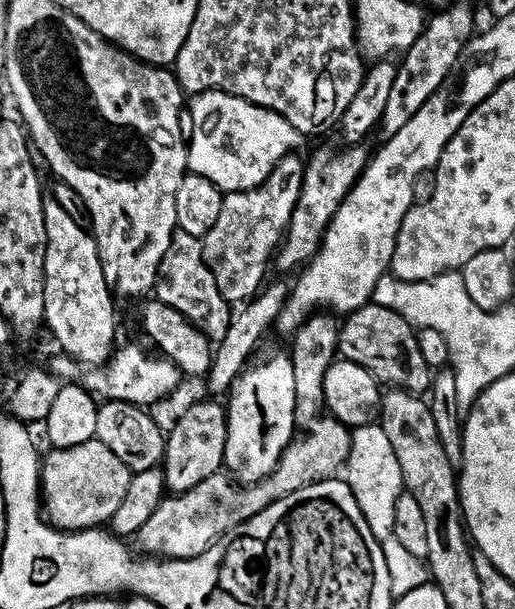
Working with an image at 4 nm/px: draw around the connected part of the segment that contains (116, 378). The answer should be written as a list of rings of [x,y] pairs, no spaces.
[[[137,346],[118,347],[111,359],[100,368],[88,369],[82,385],[92,392],[94,397],[104,401],[125,401],[128,404],[137,404],[144,408],[153,405],[168,394],[173,393],[183,382],[178,368],[162,356],[148,357],[146,352]]]

